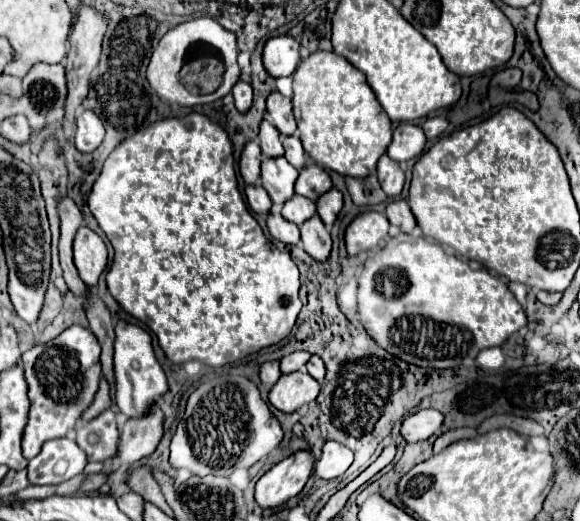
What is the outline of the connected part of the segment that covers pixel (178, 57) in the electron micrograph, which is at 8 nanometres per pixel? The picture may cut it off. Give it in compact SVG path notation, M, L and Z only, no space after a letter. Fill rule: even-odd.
M195 18L195 20L189 20L189 22L183 22L183 24L175 26L173 30L169 30L169 34L165 34L165 38L161 38L159 46L153 50L153 56L151 56L151 62L149 62L149 68L147 68L147 80L153 86L153 90L159 94L159 98L165 98L165 100L181 104L181 106L195 106L195 104L215 102L215 100L227 96L233 90L233 86L241 80L241 68L237 64L237 54L239 52L237 52L237 42L235 42L233 32L225 30L213 18ZM205 48L211 48L211 54L219 56L225 64L223 84L217 88L217 92L213 92L209 96L191 94L179 84L179 70L187 62L189 54L193 54L197 50L205 50Z

